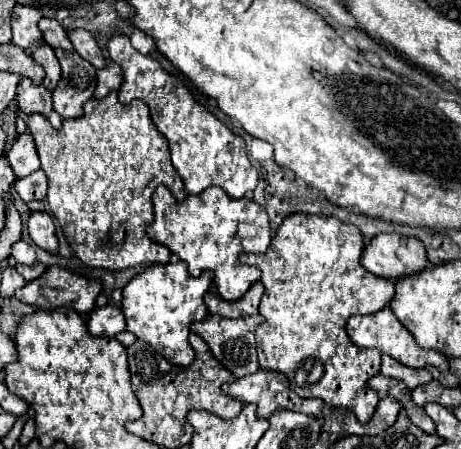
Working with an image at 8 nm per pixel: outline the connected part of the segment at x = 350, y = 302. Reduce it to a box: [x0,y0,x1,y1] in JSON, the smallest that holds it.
[239,214,395,424]

